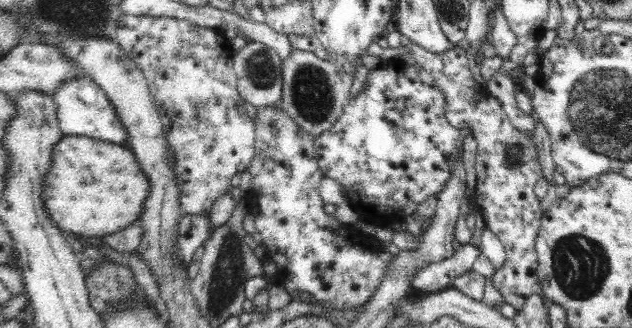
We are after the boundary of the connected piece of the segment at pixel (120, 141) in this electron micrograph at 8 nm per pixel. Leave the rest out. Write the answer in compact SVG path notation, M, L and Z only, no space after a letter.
M81 76L60 82L60 86L54 90L53 102L56 106L59 128L63 135L82 135L123 147L126 144L126 131L120 125L116 111L112 109L112 103L108 101L100 87L90 81L90 78Z

